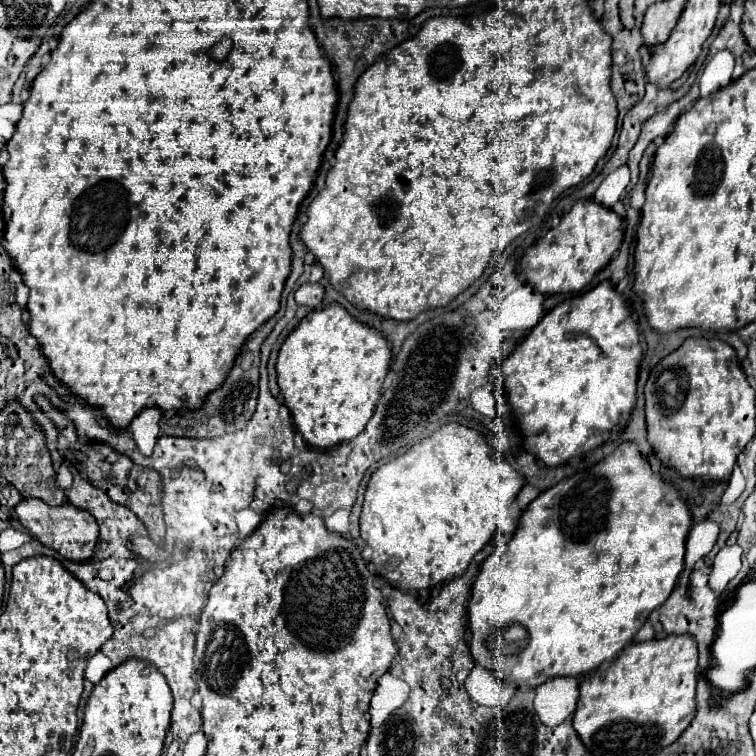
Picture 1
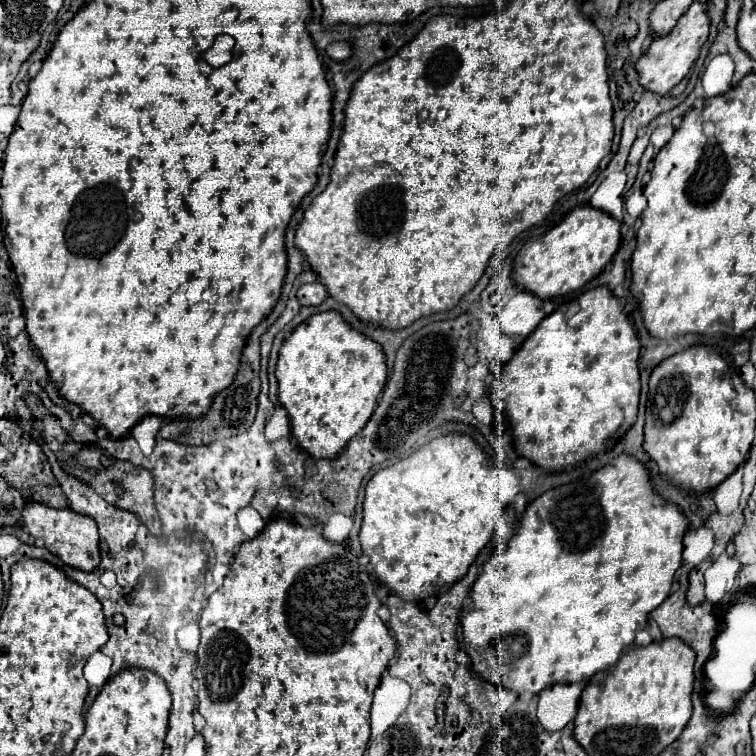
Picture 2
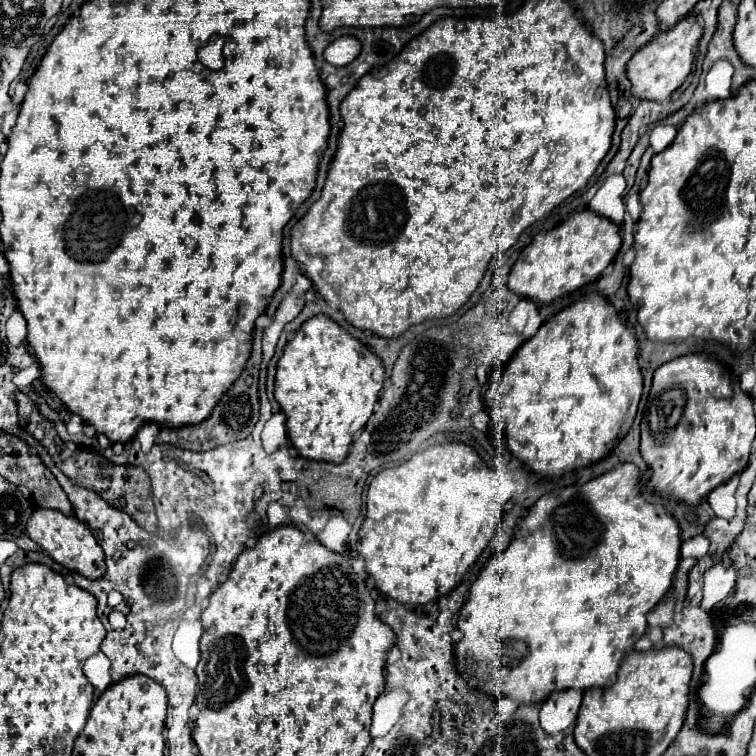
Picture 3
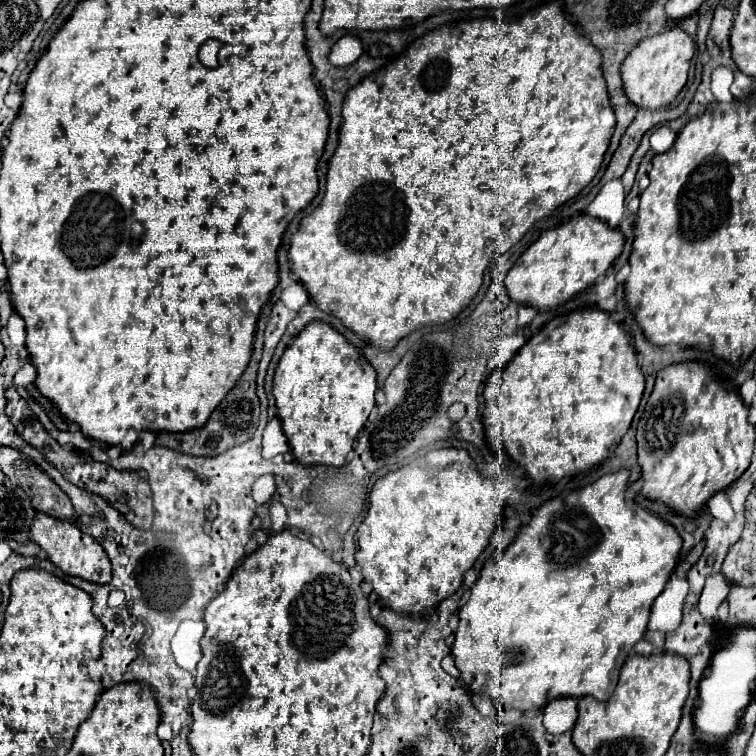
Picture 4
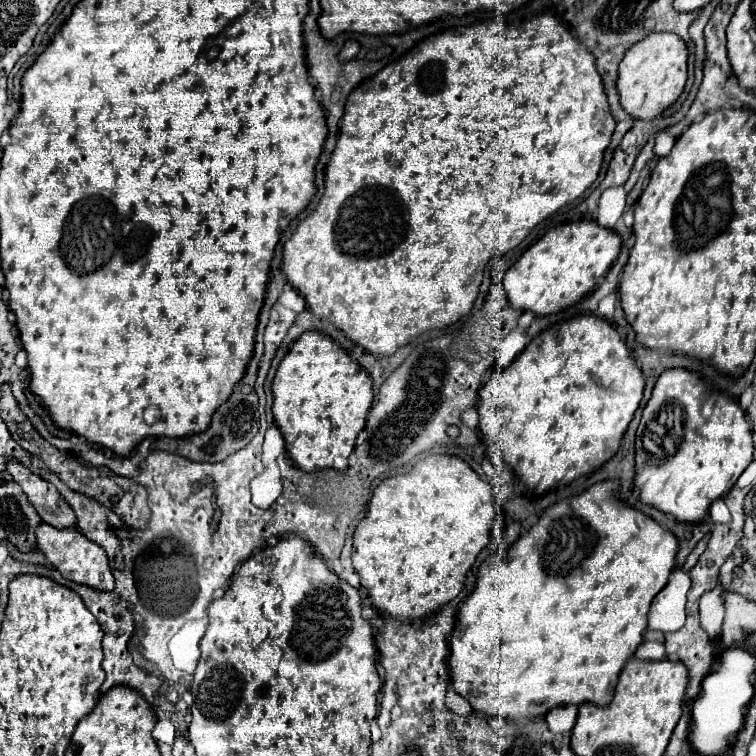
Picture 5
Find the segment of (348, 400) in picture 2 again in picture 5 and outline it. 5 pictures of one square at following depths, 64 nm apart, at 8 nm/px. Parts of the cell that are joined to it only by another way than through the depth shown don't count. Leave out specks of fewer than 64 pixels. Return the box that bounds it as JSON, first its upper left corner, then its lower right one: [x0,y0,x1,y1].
[272,330,374,472]

